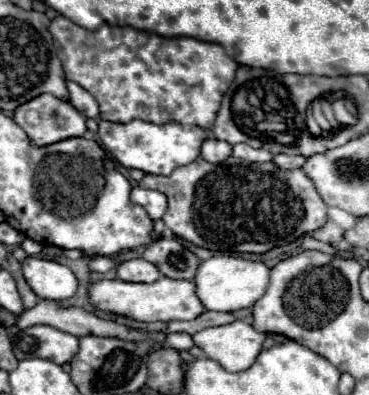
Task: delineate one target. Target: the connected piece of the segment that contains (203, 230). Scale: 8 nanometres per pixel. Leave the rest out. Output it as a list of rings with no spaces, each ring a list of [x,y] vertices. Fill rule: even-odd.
[[[231,156],[229,160],[221,164],[211,164],[203,158],[197,158],[195,162],[175,168],[171,176],[155,176],[145,174],[145,178],[139,182],[141,188],[159,190],[167,196],[169,208],[163,216],[163,222],[167,228],[173,230],[175,236],[201,246],[209,250],[219,252],[255,252],[263,254],[269,252],[275,246],[283,246],[289,242],[295,242],[297,238],[319,230],[327,222],[327,204],[323,202],[321,194],[317,192],[313,180],[301,170],[281,170],[273,162],[265,164],[249,164],[245,160],[237,160]]]

